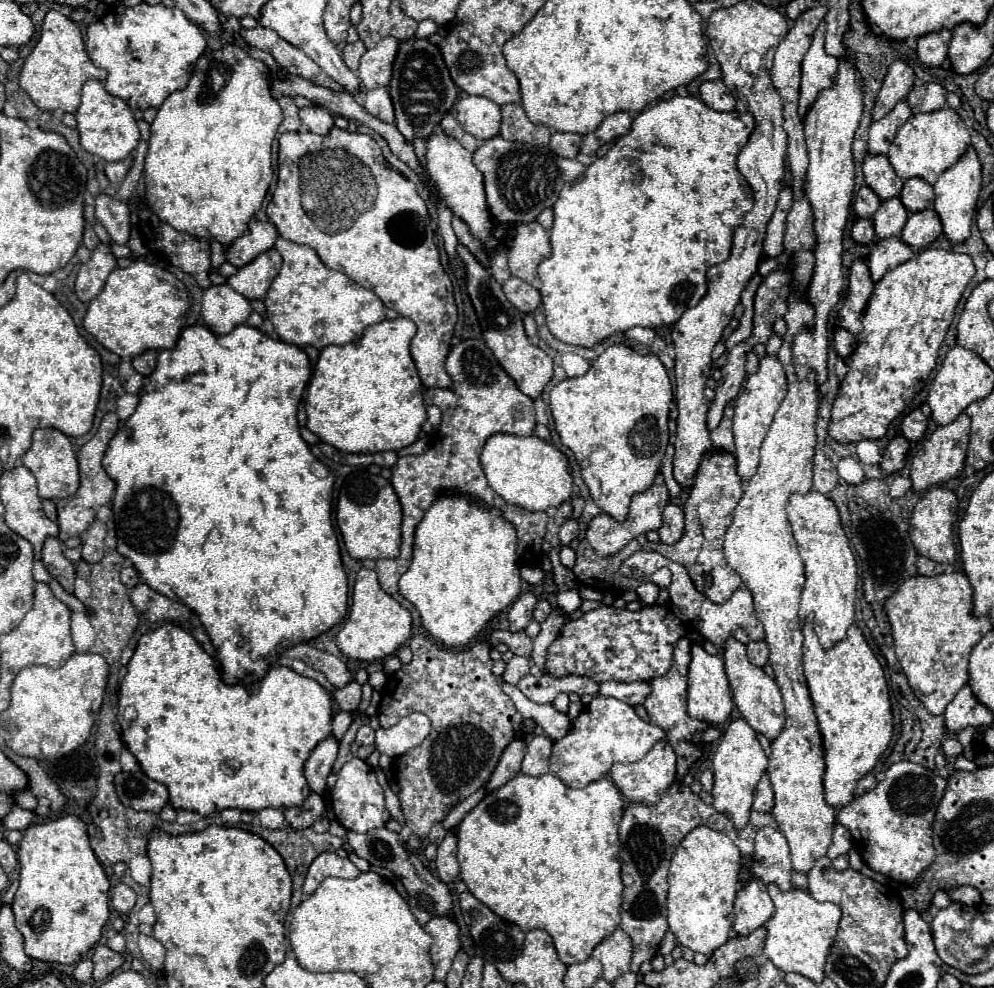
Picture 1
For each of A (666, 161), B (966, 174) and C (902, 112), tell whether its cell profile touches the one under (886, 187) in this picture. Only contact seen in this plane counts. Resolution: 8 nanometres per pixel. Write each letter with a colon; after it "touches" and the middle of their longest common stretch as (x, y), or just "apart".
A: apart
B: apart
C: touches (877, 154)

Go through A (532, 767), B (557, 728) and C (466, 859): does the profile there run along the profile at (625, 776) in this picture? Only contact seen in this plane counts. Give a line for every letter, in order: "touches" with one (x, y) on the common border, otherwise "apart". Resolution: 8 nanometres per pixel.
A: apart
B: apart
C: touches (617, 788)

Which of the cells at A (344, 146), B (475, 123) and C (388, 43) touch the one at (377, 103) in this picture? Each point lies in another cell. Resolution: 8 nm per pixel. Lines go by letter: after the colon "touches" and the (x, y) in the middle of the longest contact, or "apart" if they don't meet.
A: apart
B: apart
C: touches (375, 88)

